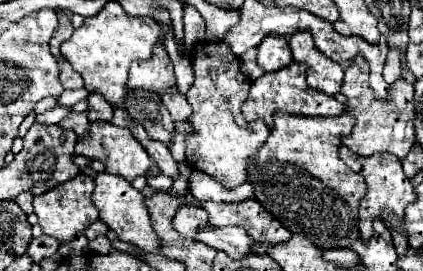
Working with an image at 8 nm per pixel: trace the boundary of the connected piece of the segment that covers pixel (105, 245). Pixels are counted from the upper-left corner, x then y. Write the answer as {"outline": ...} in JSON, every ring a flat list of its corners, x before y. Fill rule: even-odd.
{"outline":[[99,235,93,241,89,241,89,249,93,253,107,253,107,251,111,251,111,241,105,235]]}

